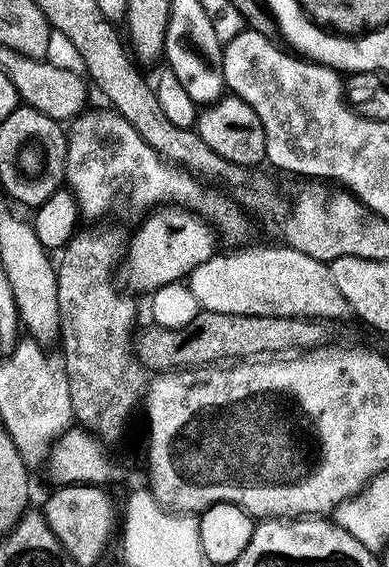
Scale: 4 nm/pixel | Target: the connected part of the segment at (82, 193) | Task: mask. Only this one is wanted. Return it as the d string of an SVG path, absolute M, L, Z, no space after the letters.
M88 109L74 119L70 126L71 131L67 134L65 186L74 196L84 219L105 217L110 212L111 205L123 193L127 193L132 204L142 212L168 204L187 207L202 215L220 235L223 233L229 241L235 242L231 244L244 241L242 238L247 234L248 215L241 209L240 203L234 197L204 184L191 171L164 160L145 140L141 140L137 128L133 128L129 120L122 118L114 110Z

